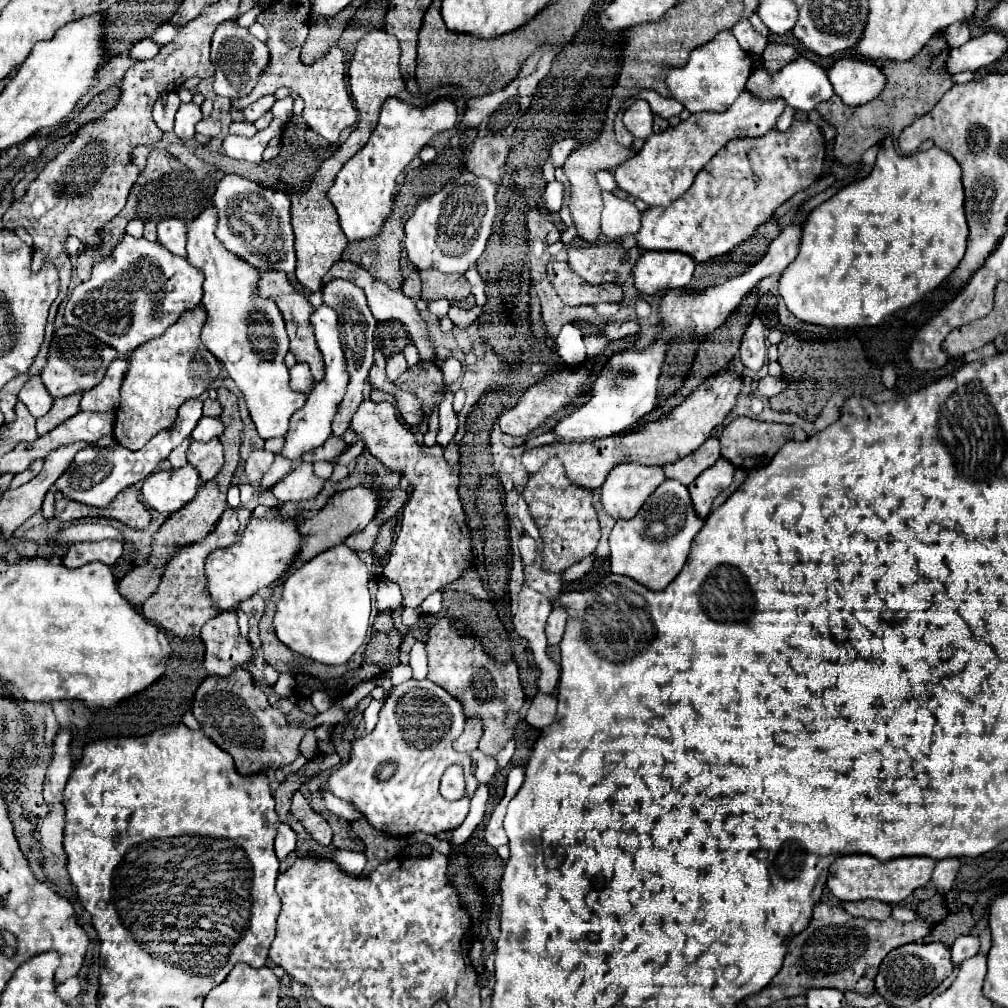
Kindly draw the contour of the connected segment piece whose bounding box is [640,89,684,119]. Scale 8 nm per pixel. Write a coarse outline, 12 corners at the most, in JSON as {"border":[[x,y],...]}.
{"border":[[642,89],[640,97],[650,103],[653,115],[668,119],[680,115],[684,105],[666,99],[652,89]]}

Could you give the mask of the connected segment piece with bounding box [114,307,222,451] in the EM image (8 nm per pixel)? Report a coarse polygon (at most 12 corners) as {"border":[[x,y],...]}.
{"border":[[194,307],[128,357],[114,439],[132,451],[218,379]]}

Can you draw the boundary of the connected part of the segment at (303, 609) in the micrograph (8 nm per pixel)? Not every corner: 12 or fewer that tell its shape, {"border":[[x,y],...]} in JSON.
{"border":[[344,543],[286,581],[278,639],[344,665],[370,617],[368,569]]}

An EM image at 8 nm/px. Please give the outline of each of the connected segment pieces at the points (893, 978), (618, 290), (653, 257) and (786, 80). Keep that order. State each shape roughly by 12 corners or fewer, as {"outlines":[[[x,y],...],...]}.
{"outlines":[[[942,943],[890,951],[876,993],[908,1007],[952,973]],[[552,261],[548,279],[566,305],[620,303],[620,285],[588,285],[568,263]],[[644,251],[634,267],[640,293],[678,289],[696,261],[682,251]],[[798,57],[782,71],[750,75],[760,99],[812,111],[834,95],[826,71]]]}

